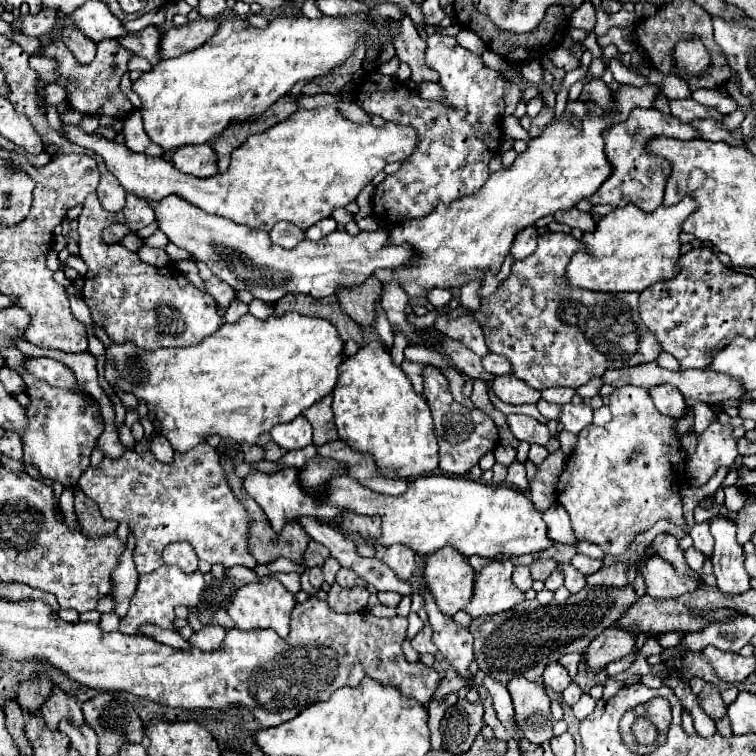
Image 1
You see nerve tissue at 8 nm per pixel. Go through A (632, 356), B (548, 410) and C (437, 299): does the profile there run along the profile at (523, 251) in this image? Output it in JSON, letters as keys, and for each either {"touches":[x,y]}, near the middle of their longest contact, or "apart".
{"A":{"touches":[531,253]},"B":"apart","C":"apart"}

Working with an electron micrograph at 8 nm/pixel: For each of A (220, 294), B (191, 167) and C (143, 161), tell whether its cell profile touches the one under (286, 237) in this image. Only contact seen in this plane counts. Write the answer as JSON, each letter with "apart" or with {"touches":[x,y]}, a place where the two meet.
{"A":"apart","B":"apart","C":{"touches":[289,222]}}

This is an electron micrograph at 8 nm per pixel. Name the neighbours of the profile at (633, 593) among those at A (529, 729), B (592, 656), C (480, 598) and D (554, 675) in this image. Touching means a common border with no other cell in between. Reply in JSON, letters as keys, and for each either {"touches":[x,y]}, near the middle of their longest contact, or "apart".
{"A":{"touches":[525,678]},"B":{"touches":[594,637]},"C":{"touches":[498,612]},"D":{"touches":[546,667]}}

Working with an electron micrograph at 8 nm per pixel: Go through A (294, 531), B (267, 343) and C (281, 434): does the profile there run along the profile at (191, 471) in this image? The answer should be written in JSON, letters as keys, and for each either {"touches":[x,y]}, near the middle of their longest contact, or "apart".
{"A":{"touches":[249,536]},"B":{"touches":[191,449]},"C":"apart"}

